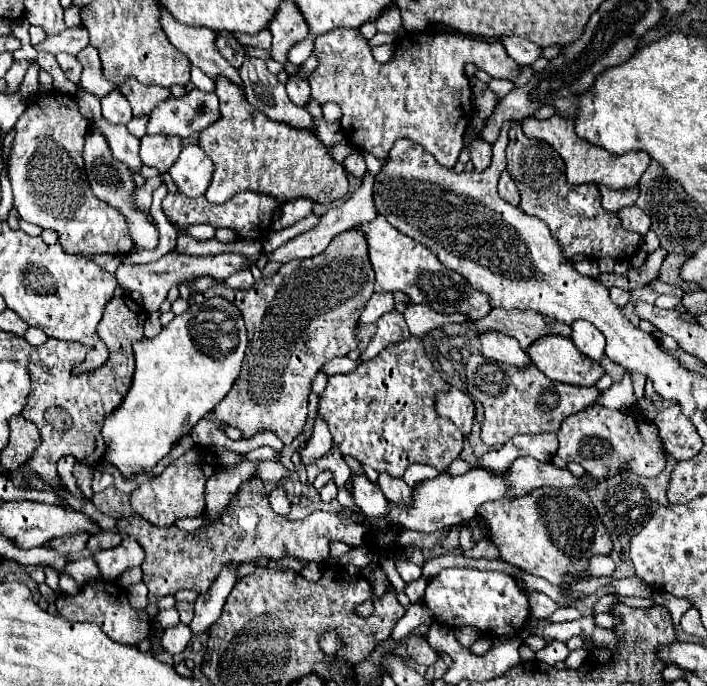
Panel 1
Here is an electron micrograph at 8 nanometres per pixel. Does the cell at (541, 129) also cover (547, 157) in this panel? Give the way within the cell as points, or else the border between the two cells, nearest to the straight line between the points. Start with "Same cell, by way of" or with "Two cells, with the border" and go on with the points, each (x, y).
Two cells, with the border (521, 122), (525, 136), (545, 141), (559, 153), (566, 166), (567, 180), (571, 184), (593, 183), (598, 185)

